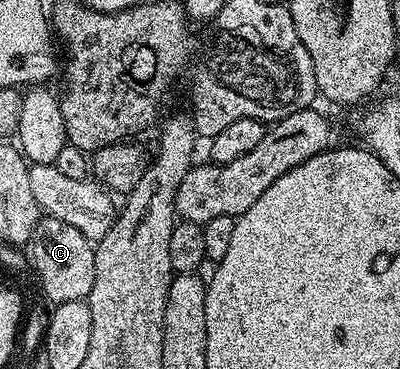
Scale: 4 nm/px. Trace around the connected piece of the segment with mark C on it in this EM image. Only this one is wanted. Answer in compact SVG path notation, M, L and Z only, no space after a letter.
M40 216L37 227L29 242L29 261L33 273L39 276L39 285L45 296L51 300L52 306L70 301L86 301L93 287L93 271L95 270L95 250L92 238L81 235L77 227L69 227L61 219Z

